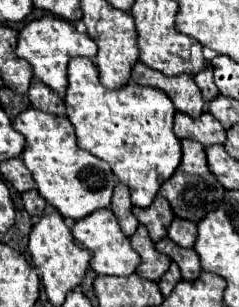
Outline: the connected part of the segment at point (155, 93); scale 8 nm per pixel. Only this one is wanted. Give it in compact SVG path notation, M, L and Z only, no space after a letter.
M89 58L69 62L69 88L65 92L67 118L75 126L79 148L109 162L115 176L129 186L131 200L147 208L161 184L173 176L181 162L181 142L173 132L175 106L159 88L145 88L135 82L109 90L99 82L99 70Z

